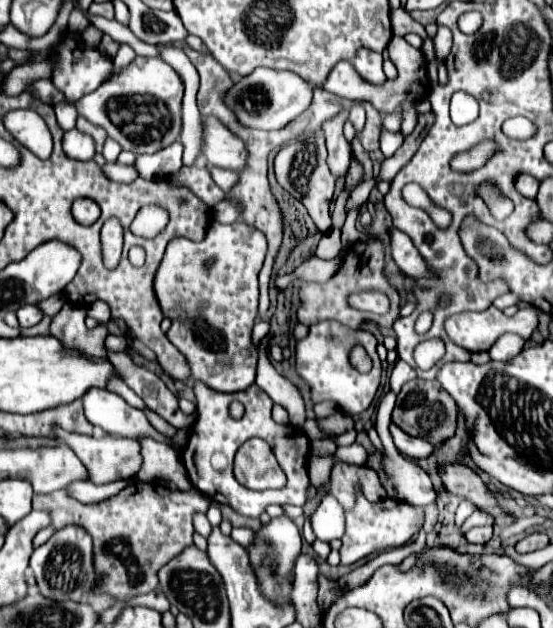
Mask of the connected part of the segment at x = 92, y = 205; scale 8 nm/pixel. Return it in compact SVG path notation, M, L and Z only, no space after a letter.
M77 198L73 202L73 218L79 222L79 224L93 224L97 218L99 218L99 206L97 202L93 200L87 200L87 198Z

